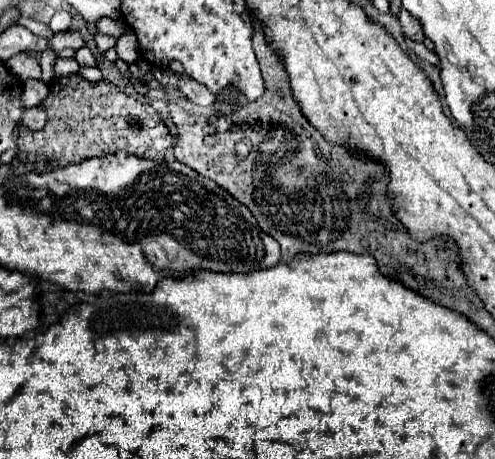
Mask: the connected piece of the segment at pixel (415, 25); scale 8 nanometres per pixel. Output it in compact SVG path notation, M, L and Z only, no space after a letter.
M401 9L401 13L399 13L399 21L401 21L403 33L405 33L407 37L411 37L411 39L413 39L413 41L417 41L417 43L423 43L425 35L423 35L421 23L419 23L419 21L409 13L409 11Z

